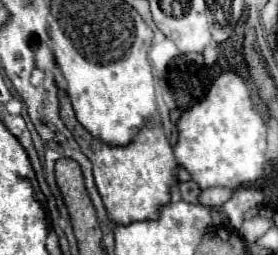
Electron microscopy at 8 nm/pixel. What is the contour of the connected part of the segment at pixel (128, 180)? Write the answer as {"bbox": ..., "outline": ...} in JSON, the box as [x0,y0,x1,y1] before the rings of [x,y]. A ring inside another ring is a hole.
{"bbox":[58,88,178,224],"outline":[[[62,88],[58,90],[58,100],[60,100],[60,118],[62,118],[64,126],[72,132],[72,136],[80,144],[82,152],[88,156],[88,160],[94,166],[96,188],[104,200],[108,218],[116,224],[130,224],[136,220],[158,218],[158,208],[170,202],[170,186],[176,182],[174,174],[178,168],[172,146],[170,146],[168,138],[164,136],[160,122],[148,120],[144,124],[144,128],[138,130],[138,134],[134,136],[134,140],[130,144],[110,146],[104,142],[96,142],[90,136],[90,132],[78,124],[74,112],[72,112],[70,100]],[[90,144],[96,144],[96,148],[90,150],[88,148]]]}

